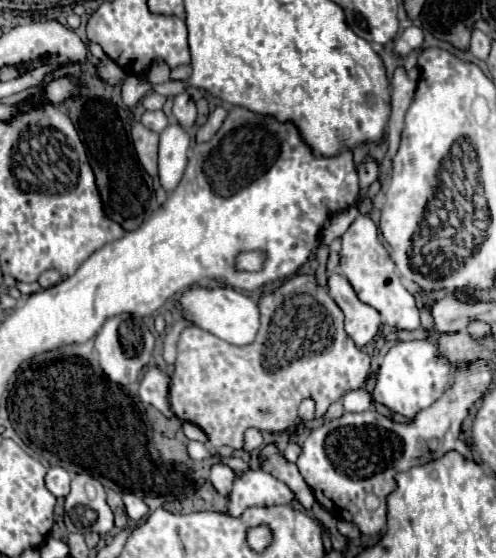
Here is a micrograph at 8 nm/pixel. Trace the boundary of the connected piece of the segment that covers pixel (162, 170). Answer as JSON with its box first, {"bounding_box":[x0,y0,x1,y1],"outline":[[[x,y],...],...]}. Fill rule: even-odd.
{"bounding_box":[159,123,189,193],"outline":[[[177,123],[169,125],[161,133],[159,141],[159,181],[161,187],[171,193],[187,167],[187,149],[189,149],[189,135]]]}

